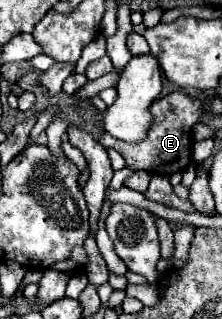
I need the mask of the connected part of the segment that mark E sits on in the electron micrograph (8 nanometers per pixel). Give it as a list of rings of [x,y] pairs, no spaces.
[[[176,90],[172,94],[158,98],[152,104],[150,112],[152,112],[152,124],[150,124],[148,136],[144,140],[124,142],[124,140],[118,140],[118,138],[110,136],[108,132],[104,132],[98,142],[104,148],[114,148],[116,152],[120,152],[122,158],[126,160],[126,166],[132,170],[146,170],[148,174],[162,174],[162,176],[170,176],[174,172],[184,172],[188,168],[188,164],[192,162],[192,128],[206,114],[202,100],[190,98],[182,90]]]

